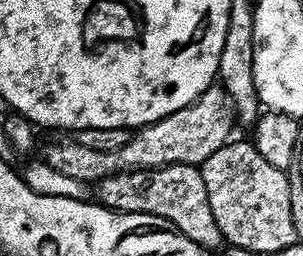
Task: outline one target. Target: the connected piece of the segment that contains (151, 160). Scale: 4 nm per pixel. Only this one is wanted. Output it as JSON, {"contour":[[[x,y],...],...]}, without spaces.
{"contour":[[[219,84],[209,86],[206,92],[202,92],[186,108],[178,108],[178,112],[170,112],[162,120],[152,122],[148,126],[139,127],[129,137],[128,143],[117,150],[95,150],[86,148],[82,144],[71,140],[65,142],[52,142],[45,148],[42,160],[50,164],[50,168],[62,172],[62,176],[70,176],[79,182],[95,183],[101,178],[109,178],[112,174],[117,174],[119,170],[153,170],[159,166],[169,166],[170,164],[190,164],[191,166],[201,166],[218,148],[222,148],[233,137],[232,125],[237,125],[236,107],[232,104],[230,97],[224,87]]]}

